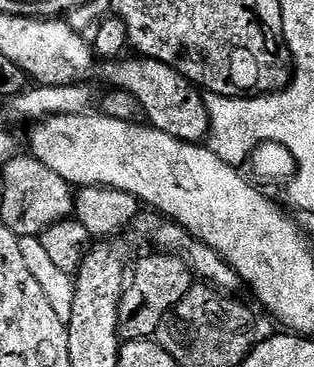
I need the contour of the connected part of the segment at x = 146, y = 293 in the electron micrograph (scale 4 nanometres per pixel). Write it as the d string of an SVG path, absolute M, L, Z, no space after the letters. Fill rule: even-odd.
M158 254L143 256L134 261L129 272L129 279L119 303L119 338L120 341L150 340L161 326L165 314L189 294L193 286L191 265L179 254Z

